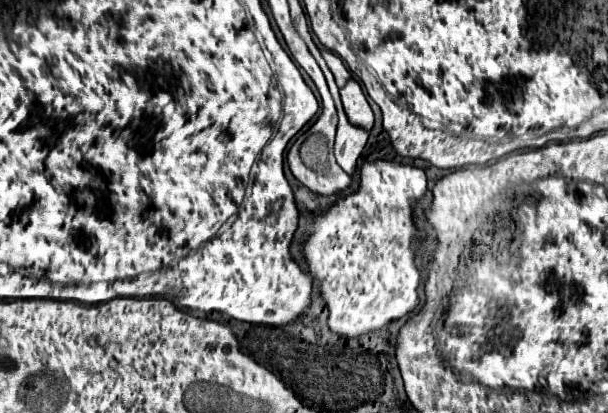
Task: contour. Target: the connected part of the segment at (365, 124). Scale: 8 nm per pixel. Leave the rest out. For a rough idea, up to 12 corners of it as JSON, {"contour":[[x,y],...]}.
{"contour":[[350,80],[340,90],[350,124],[370,130],[374,114],[362,86]]}

